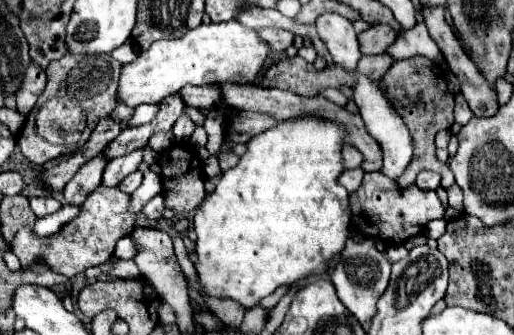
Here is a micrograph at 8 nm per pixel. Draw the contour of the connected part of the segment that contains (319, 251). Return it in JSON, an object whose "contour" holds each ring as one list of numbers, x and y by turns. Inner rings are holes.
{"contour":[[316,117,282,121,282,123,278,123,278,127,268,129,268,131,264,131,264,133,260,133,260,135,256,135,248,141,248,151,240,157,240,163,222,173,214,193,210,193,202,201,202,205,198,207,198,211,194,215,194,231,198,235,198,239,196,239,198,261,194,263,194,269,196,269,196,275,198,275,198,281,202,285,204,295,216,297,216,299,228,297,228,299,238,301,244,309,252,309,260,303,260,299,264,299,266,295,272,295,280,285,292,285,300,279,306,279,306,277,312,277,312,275,324,275,328,271,330,261,336,259,342,253,344,243,348,239,348,219,350,219,348,191,336,183,338,175,344,171,342,155,340,155,342,143,344,143,344,127,340,127,338,123,316,119]]}

